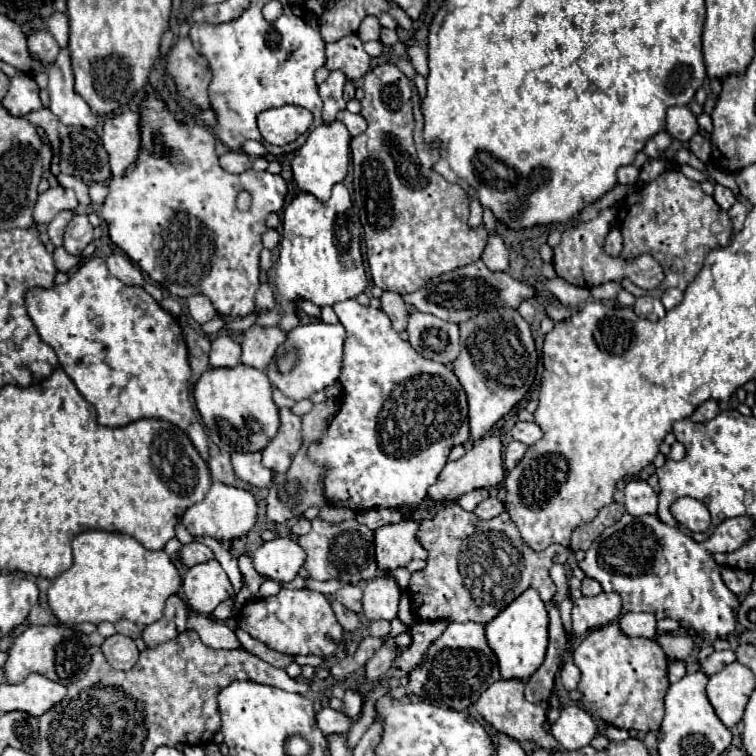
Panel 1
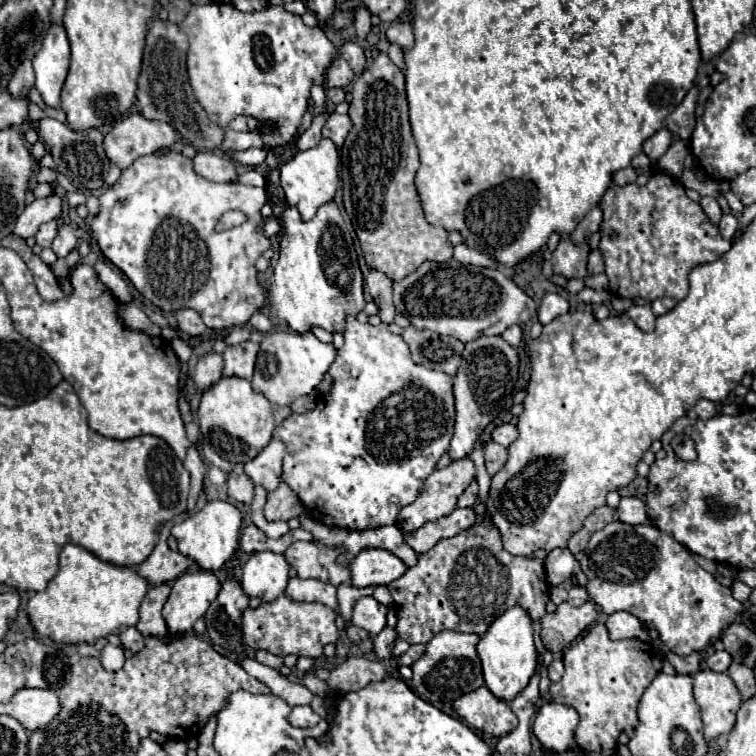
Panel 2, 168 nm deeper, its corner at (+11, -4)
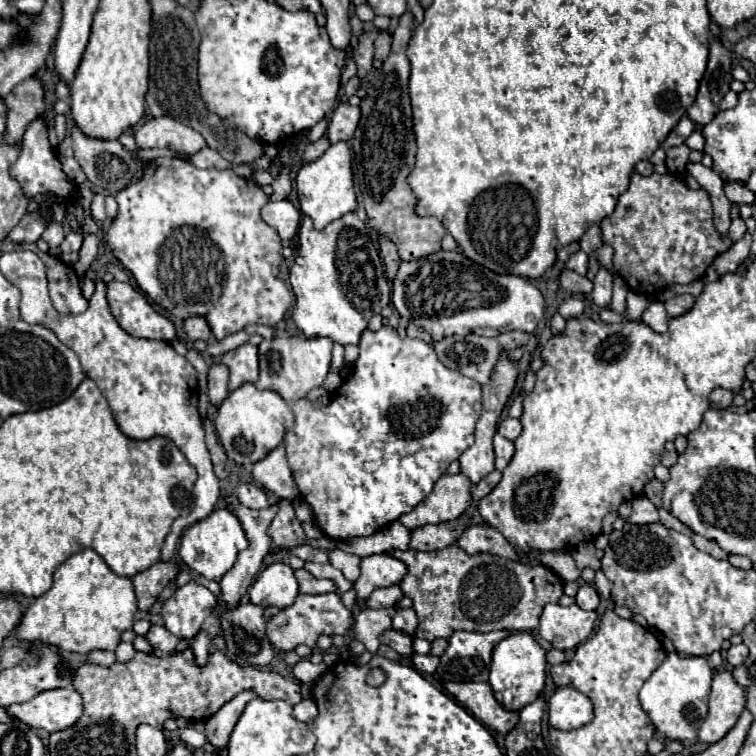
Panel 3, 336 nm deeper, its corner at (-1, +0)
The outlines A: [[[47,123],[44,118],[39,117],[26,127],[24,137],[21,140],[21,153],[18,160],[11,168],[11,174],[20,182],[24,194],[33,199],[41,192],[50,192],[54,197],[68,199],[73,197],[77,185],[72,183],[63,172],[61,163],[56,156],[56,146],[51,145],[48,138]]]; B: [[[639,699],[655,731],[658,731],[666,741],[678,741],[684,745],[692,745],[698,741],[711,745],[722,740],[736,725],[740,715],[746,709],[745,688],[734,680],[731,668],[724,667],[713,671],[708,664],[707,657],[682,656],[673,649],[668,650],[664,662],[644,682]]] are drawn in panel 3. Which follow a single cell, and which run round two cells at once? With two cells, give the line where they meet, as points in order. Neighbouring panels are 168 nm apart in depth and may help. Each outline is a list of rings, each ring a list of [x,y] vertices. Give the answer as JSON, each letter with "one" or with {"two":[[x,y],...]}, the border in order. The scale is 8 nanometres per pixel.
{"A":"one","B":{"two":[[714,671],[710,682],[707,702],[708,711],[698,730],[697,738],[699,740]]}}

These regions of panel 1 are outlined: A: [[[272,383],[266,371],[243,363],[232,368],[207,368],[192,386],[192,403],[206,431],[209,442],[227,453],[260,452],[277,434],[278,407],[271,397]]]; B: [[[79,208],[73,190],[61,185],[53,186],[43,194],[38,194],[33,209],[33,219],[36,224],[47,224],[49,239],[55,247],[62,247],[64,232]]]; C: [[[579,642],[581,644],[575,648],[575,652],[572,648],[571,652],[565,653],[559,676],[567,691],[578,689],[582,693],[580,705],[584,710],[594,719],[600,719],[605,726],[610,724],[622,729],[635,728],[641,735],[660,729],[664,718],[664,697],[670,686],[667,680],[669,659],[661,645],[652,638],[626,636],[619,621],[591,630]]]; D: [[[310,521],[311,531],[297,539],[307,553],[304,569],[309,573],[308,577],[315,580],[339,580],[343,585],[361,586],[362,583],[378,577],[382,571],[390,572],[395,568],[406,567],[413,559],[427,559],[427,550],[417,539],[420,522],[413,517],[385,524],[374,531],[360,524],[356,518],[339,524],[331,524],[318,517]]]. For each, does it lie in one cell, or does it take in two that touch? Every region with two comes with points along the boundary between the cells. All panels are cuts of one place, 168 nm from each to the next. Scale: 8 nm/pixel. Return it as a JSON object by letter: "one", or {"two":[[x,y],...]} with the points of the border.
{"A":"one","B":{"two":[[76,211],[63,209],[47,224]]},"C":{"two":[[571,652],[571,659],[580,672],[578,688]]},"D":{"two":[[374,531],[374,557],[380,572]]}}

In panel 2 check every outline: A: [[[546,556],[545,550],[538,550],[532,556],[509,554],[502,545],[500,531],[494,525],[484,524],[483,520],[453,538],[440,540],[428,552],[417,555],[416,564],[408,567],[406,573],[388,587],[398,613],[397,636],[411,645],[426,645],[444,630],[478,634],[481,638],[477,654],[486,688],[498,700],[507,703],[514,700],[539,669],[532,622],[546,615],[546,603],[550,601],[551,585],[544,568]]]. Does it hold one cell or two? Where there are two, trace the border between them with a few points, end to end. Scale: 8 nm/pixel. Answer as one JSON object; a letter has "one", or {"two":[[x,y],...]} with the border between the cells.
{"A":{"two":[[532,621],[519,605],[514,605],[506,609],[480,636]]}}

